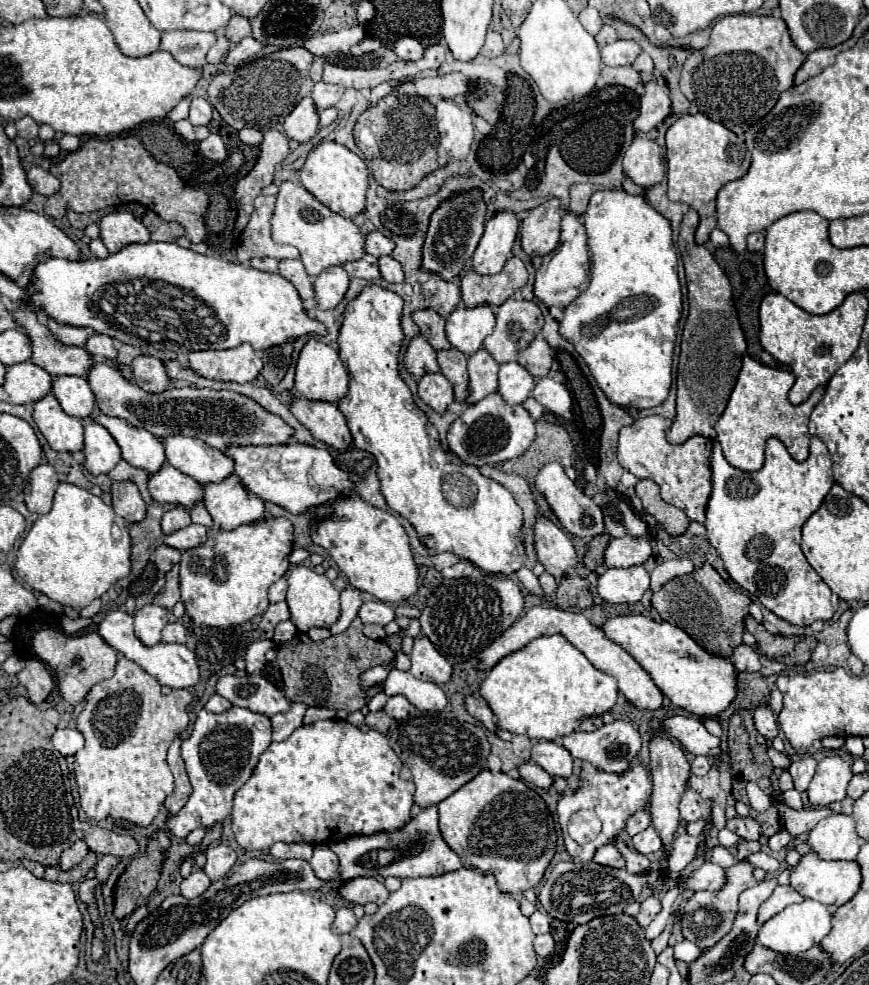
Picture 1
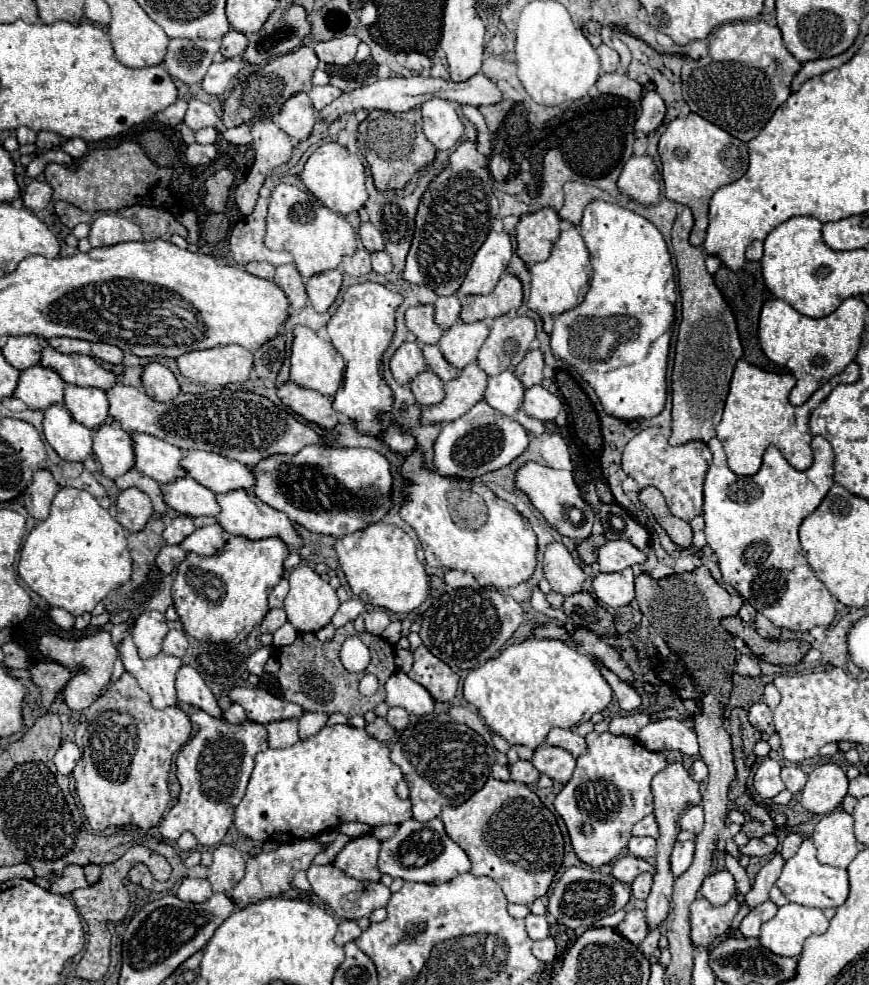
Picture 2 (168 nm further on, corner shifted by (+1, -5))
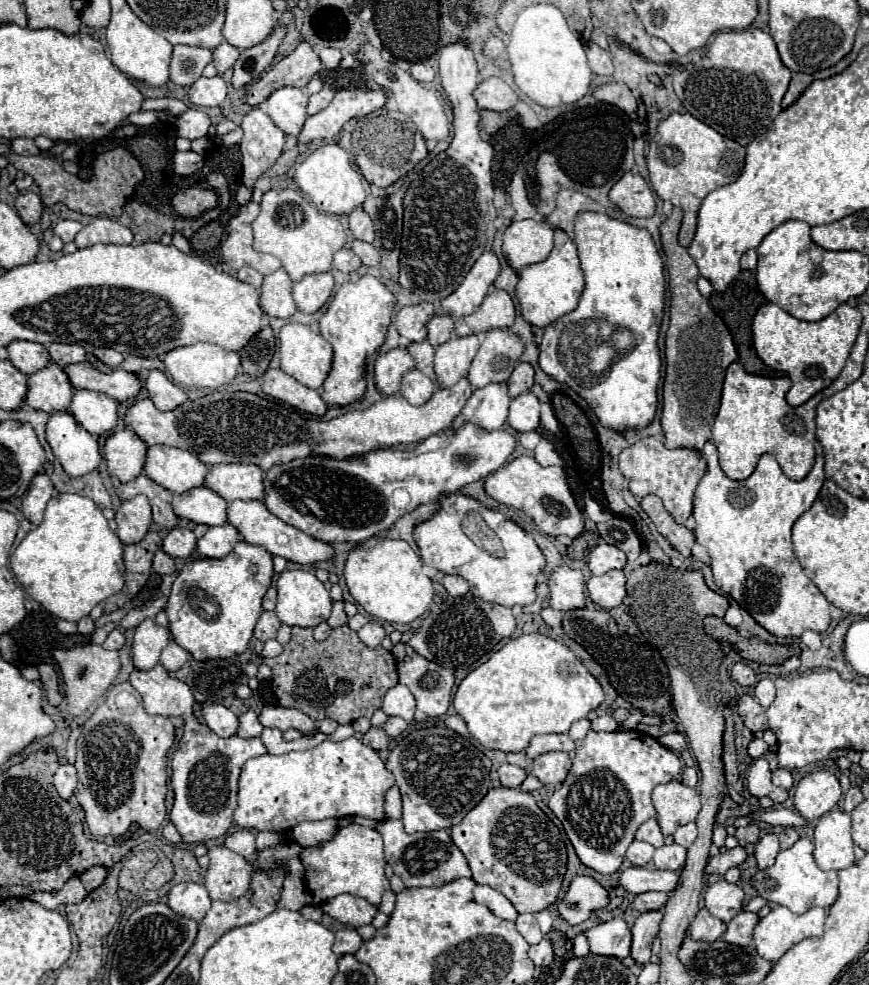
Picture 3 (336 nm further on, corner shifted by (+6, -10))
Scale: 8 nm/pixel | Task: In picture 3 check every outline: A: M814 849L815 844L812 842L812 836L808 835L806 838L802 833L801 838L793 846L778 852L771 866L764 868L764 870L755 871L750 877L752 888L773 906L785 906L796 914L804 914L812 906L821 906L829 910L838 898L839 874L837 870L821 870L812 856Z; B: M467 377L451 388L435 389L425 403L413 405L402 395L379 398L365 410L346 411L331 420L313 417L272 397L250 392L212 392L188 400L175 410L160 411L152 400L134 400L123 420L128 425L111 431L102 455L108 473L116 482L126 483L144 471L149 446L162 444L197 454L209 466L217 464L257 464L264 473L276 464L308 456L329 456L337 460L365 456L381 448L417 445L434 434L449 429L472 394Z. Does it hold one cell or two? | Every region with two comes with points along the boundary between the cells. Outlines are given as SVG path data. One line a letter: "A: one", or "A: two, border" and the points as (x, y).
A: one
B: two, border (128, 426), (139, 436), (148, 447)

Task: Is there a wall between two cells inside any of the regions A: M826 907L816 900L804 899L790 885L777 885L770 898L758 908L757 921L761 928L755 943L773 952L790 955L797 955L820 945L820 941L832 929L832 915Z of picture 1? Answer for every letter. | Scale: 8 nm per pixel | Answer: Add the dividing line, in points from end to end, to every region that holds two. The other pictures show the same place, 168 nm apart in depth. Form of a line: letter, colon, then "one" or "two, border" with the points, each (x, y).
A: two, border (804, 899), (790, 903), (761, 925)

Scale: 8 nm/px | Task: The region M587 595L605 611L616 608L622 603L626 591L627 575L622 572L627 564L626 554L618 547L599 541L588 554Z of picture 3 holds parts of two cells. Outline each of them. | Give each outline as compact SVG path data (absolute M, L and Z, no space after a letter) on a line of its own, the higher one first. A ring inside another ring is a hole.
M599 541L588 554L585 564L588 563L588 574L602 575L609 570L622 570L627 564L626 554L618 547Z
M609 570L606 574L591 575L588 574L590 580L587 581L587 595L599 607L605 611L616 608L622 603L626 591L627 575L623 570Z

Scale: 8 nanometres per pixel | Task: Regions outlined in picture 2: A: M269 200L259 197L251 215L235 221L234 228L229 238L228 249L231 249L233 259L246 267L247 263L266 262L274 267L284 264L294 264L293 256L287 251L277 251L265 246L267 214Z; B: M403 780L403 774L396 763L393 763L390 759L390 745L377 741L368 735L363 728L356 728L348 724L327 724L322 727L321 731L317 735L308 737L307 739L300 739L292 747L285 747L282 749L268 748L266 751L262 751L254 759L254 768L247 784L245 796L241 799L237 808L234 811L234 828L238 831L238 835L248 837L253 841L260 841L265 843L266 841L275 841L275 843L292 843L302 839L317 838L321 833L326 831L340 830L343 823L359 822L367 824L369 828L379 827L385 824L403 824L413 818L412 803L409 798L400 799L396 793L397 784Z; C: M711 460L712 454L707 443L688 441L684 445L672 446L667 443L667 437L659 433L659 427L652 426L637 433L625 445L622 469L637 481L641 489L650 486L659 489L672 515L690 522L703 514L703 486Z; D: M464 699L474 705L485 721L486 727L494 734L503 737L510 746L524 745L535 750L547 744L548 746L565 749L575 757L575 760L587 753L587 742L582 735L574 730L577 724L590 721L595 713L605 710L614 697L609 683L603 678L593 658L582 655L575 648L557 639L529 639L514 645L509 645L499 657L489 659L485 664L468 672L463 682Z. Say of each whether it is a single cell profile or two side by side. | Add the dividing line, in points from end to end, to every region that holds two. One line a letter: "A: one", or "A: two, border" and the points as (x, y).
A: one
B: one
C: one
D: two, border (573, 729), (554, 727), (546, 735), (545, 742)

